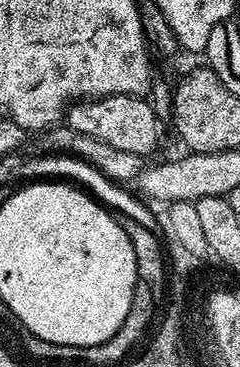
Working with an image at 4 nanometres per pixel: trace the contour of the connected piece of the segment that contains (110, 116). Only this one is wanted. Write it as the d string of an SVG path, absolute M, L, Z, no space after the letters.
M105 95L102 99L76 102L66 112L65 123L77 133L85 133L97 141L105 141L105 145L113 145L113 149L125 149L125 153L147 157L159 139L161 119L146 98L138 95Z

